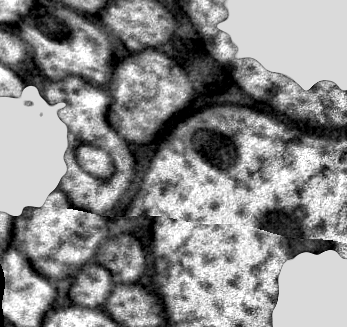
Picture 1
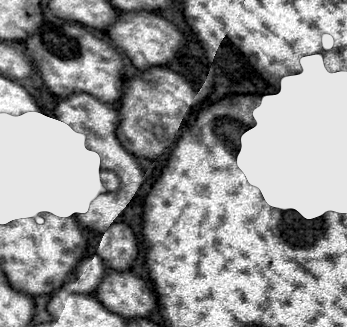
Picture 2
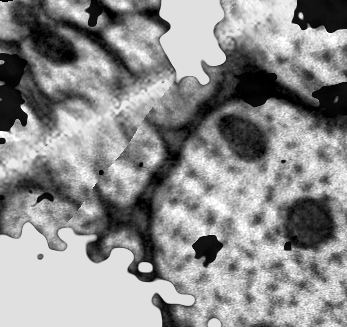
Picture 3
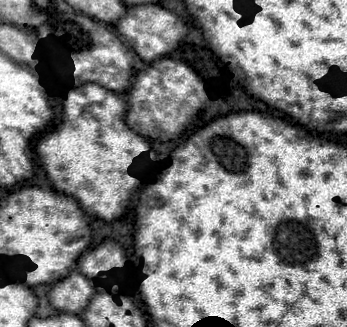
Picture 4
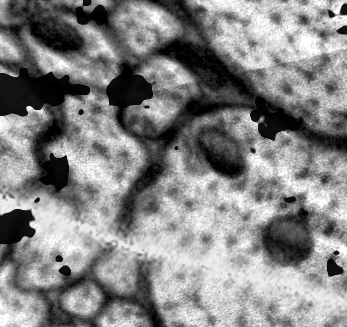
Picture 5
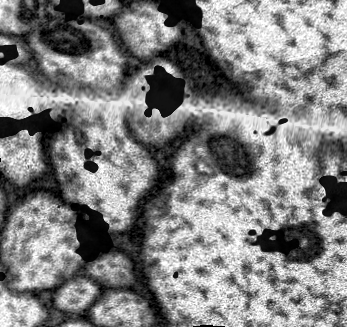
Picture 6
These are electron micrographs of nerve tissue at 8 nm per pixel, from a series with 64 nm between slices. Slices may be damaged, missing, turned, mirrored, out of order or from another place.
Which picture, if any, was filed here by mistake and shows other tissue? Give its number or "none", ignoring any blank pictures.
none

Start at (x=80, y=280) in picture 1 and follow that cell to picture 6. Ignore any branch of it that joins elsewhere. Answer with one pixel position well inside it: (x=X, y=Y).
(x=74, y=296)

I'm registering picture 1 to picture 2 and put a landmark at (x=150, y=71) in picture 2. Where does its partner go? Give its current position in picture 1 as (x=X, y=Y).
(x=142, y=56)

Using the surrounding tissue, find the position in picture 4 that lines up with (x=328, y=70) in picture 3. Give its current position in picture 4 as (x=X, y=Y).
(x=305, y=83)

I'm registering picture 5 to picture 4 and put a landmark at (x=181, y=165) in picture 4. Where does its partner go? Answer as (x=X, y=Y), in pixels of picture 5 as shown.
(x=172, y=165)

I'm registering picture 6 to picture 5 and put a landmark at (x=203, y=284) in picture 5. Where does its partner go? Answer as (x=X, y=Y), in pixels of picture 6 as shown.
(x=208, y=280)

